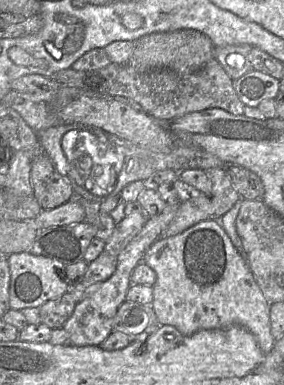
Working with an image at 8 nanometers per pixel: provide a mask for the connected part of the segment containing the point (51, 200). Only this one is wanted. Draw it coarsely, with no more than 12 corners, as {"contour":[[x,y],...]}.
{"contour":[[43,152],[32,160],[33,195],[42,210],[74,197]]}

